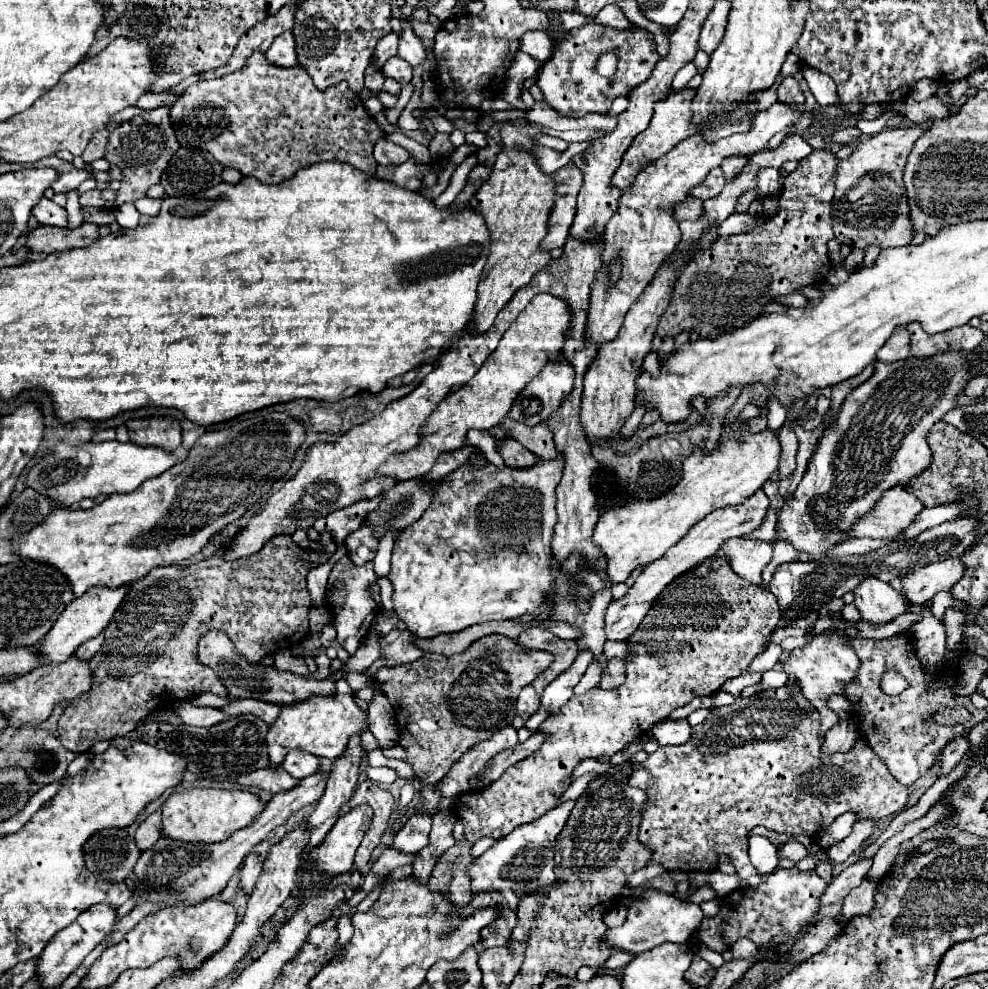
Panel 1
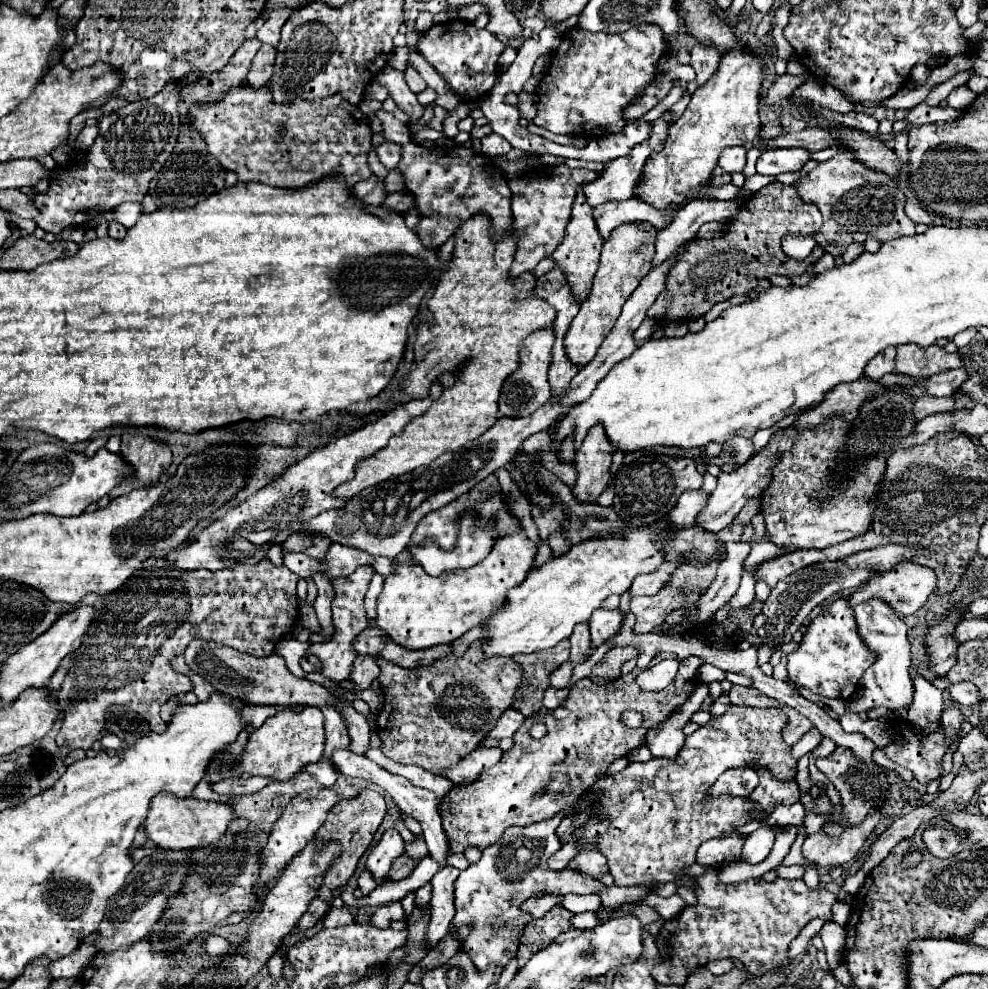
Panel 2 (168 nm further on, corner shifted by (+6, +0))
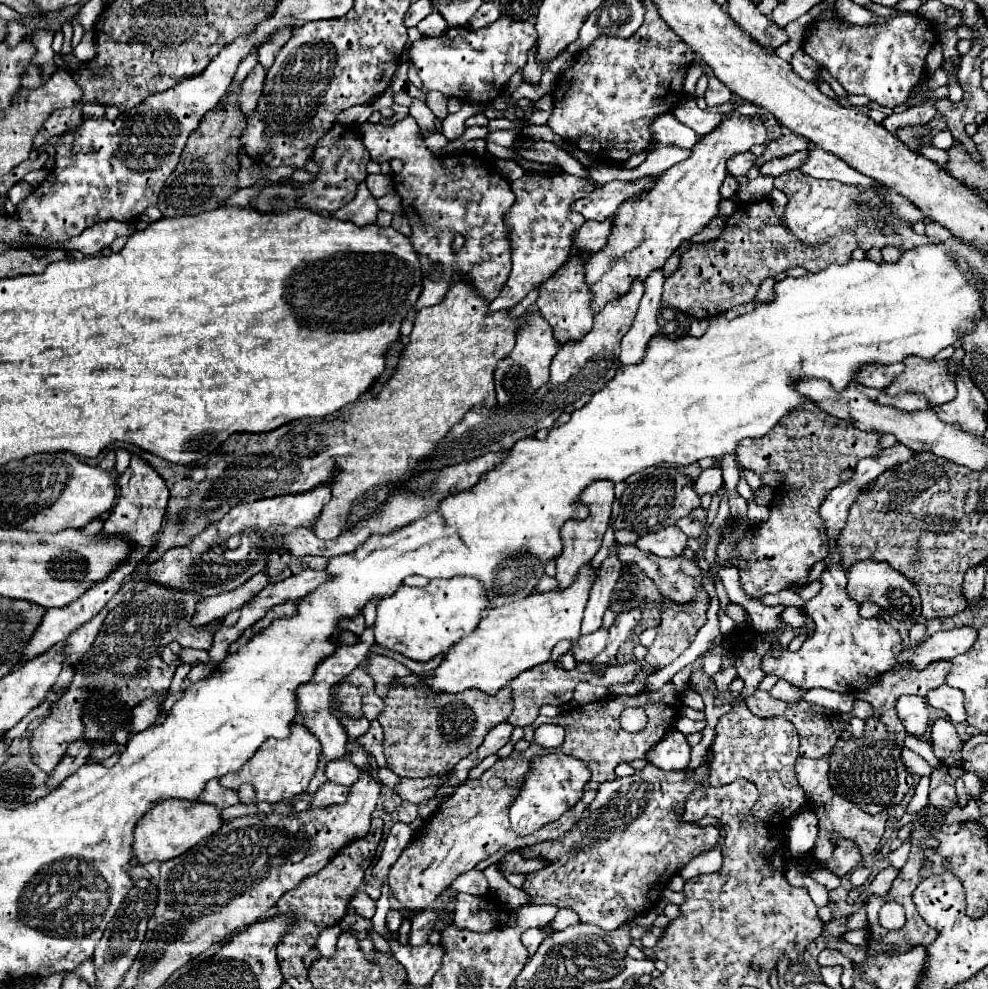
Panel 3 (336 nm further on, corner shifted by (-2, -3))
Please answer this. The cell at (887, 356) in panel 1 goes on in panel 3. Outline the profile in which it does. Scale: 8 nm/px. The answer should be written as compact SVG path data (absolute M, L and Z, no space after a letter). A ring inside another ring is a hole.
M902 363L896 365L866 365L860 373L856 373L856 383L874 389L886 389L900 373L904 371Z

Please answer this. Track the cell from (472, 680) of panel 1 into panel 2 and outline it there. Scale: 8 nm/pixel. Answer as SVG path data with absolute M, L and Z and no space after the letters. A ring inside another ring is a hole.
M476 640L468 646L464 656L456 658L454 654L446 658L438 658L434 664L420 666L416 670L404 670L394 662L380 662L380 688L384 692L384 704L378 712L378 736L382 740L382 752L400 764L416 764L432 774L440 774L448 766L460 762L460 758L468 756L496 726L498 718L504 710L512 706L512 698L516 686L520 684L520 666L516 666L514 658L484 658L484 640Z

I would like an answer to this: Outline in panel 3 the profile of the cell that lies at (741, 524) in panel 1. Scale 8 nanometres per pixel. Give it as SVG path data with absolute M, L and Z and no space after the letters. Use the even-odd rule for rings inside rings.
M598 629L598 631L590 633L590 635L582 635L580 641L576 641L576 645L570 647L570 653L574 655L576 663L588 661L588 659L596 657L606 647L606 641L608 641L608 631Z

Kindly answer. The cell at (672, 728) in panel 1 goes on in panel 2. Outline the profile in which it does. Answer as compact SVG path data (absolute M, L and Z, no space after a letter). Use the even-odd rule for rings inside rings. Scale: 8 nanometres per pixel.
M690 696L688 702L680 710L676 710L676 714L670 714L664 722L660 722L660 726L652 726L652 730L648 730L644 744L650 748L652 756L674 758L678 754L686 738L682 728L686 726L690 716L702 706L702 702L704 696Z

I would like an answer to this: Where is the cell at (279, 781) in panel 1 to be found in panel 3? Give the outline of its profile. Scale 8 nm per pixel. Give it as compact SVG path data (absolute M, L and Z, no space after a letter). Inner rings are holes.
M208 781L208 785L204 787L204 793L200 793L198 801L200 803L210 803L216 809L224 809L224 807L230 807L230 805L238 803L238 793L220 787L218 781Z

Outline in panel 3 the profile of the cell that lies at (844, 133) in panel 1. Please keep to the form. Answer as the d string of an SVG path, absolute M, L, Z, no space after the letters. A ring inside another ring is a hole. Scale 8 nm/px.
M790 133L790 135L778 137L776 141L770 141L770 143L766 145L766 153L764 153L762 157L758 157L758 159L754 161L754 165L760 167L760 165L764 165L766 161L770 161L770 159L774 159L774 157L792 155L792 153L802 151L802 149L808 149L808 147L812 147L810 141L806 141L804 137L798 137L798 135Z

